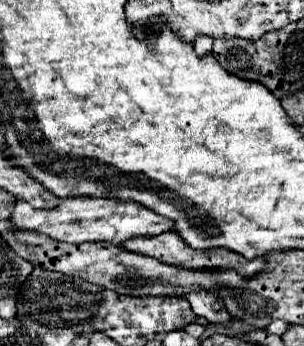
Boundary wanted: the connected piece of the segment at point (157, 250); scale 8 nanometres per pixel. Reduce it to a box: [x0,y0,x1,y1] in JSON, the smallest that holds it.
[122,231,264,277]

